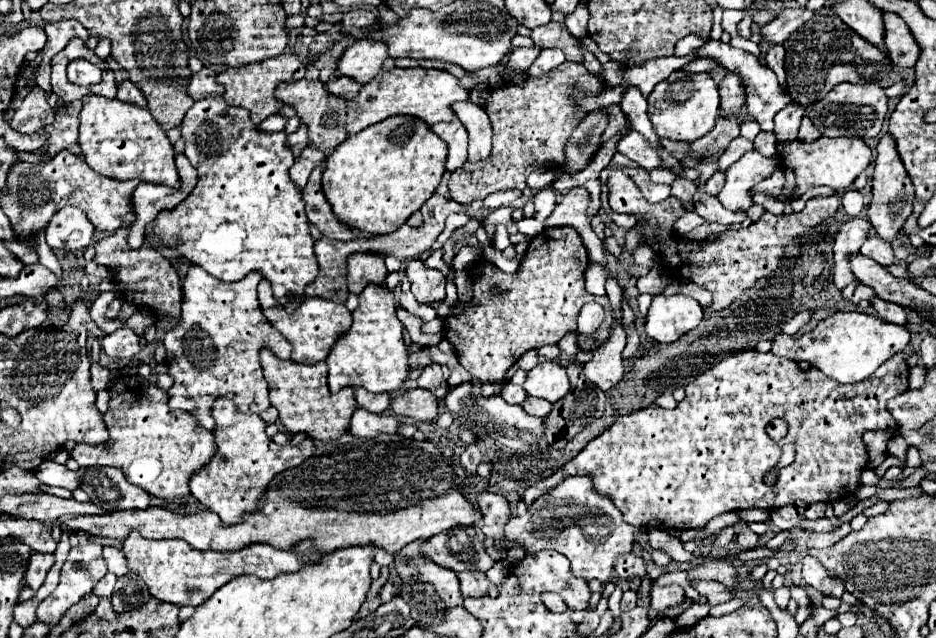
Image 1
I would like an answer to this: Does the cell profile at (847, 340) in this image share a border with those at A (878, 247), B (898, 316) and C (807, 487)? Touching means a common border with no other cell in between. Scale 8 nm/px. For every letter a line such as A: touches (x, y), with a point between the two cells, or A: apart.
A: apart
B: touches (890, 322)
C: touches (854, 382)

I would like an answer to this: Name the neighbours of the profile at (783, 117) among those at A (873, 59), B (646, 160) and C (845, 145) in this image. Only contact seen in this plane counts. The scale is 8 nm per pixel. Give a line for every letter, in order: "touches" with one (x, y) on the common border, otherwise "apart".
A: touches (798, 103)
B: apart
C: touches (787, 143)

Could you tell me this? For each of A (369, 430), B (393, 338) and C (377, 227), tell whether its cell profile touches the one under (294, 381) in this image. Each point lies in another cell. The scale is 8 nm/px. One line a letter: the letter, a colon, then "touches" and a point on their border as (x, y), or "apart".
A: touches (351, 417)
B: touches (327, 381)
C: apart

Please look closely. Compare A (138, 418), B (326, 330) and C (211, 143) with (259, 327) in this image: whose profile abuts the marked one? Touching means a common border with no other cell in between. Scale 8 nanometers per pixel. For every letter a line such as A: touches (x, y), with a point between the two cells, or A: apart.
A: touches (187, 412)
B: touches (269, 321)
C: touches (225, 280)

